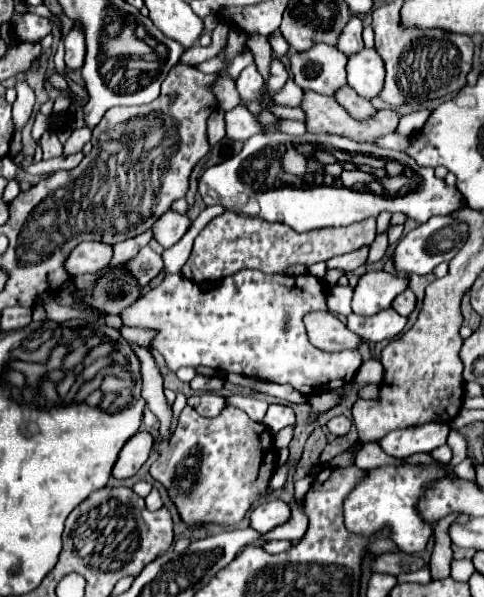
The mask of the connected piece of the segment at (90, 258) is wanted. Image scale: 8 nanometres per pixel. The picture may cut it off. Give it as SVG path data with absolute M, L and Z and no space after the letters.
M87 241L77 245L65 267L71 275L81 275L81 273L97 273L109 265L113 259L113 247L103 243L103 241Z

